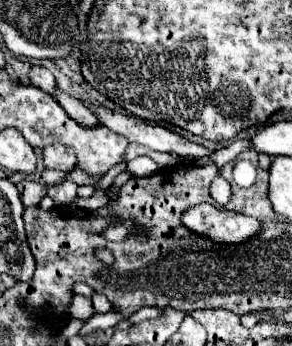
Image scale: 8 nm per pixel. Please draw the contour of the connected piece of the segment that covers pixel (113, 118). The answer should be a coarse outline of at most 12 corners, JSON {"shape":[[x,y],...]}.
{"shape":[[94,110],[100,124],[130,142],[176,156],[210,158],[176,132],[136,116]]}

